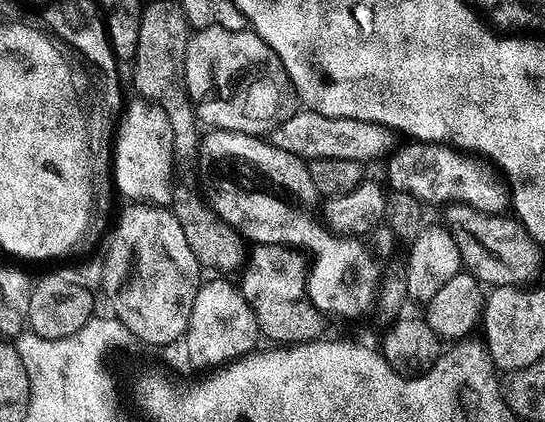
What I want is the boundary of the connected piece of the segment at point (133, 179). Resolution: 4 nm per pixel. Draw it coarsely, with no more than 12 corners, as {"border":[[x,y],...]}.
{"border":[[136,98],[115,128],[115,190],[167,206],[174,190],[166,111]]}

